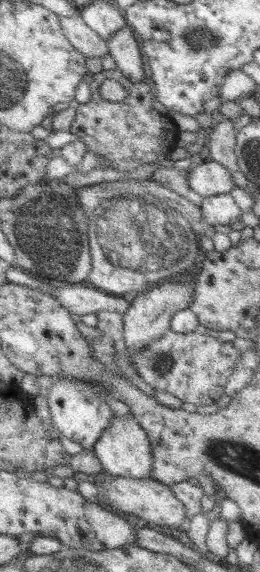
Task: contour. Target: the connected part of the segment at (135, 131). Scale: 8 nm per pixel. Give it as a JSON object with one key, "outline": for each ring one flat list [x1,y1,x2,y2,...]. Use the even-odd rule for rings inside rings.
{"outline":[[117,68,94,75,92,93,92,101,78,107,78,113,71,126,72,132,87,143,88,149,112,160,112,166,122,171,139,169,145,163,153,164,152,179,161,182,173,191,188,197,193,203,202,206,205,196,190,186,189,178,177,177,175,167,167,168,160,166,158,163,163,159,169,159,169,155,173,153,173,149,179,143,181,129,162,108,156,106,157,99,153,96,151,85,145,82,135,83,121,69],[108,79,120,81,130,91,127,100,115,103,114,101,107,101,101,95,101,88]]}

